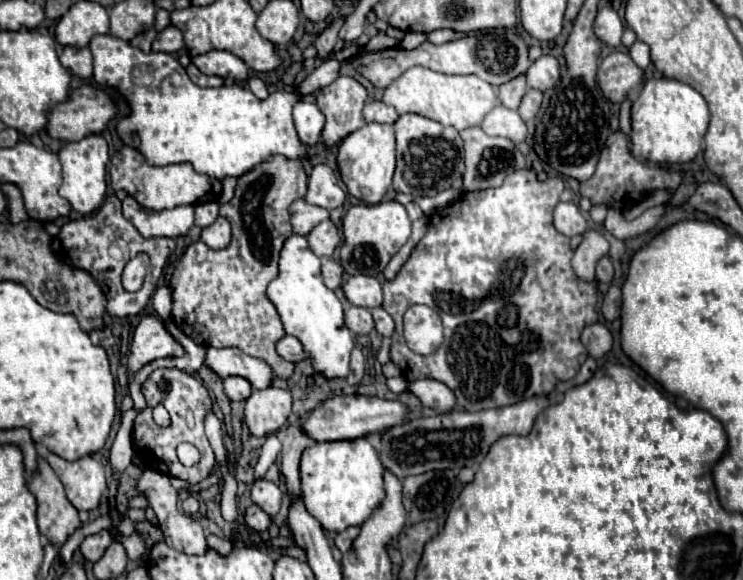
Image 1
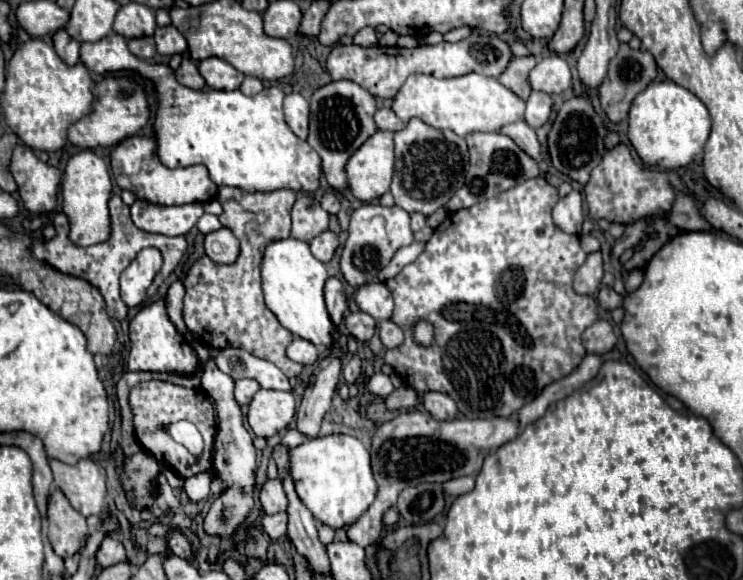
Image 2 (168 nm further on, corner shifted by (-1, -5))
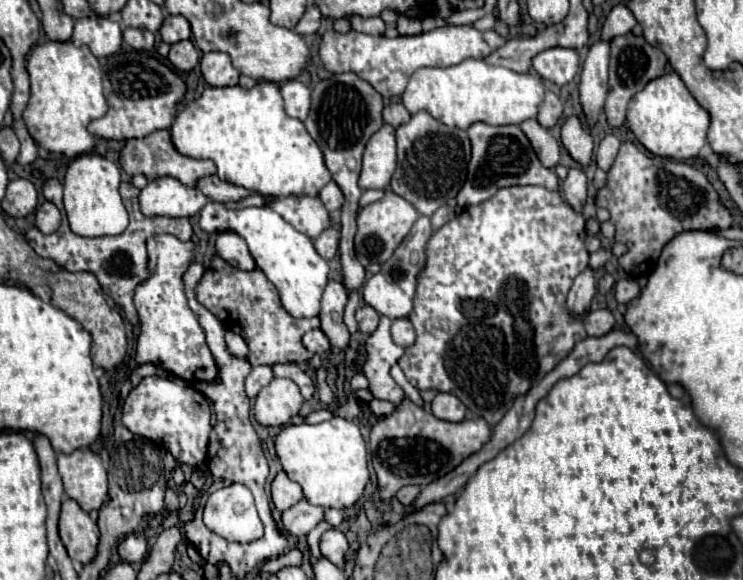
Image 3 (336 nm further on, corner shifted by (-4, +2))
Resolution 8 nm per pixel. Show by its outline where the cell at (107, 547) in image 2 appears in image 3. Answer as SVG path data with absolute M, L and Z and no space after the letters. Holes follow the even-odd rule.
M131 533L119 543L117 551L127 563L141 563L147 557L147 537L143 533Z

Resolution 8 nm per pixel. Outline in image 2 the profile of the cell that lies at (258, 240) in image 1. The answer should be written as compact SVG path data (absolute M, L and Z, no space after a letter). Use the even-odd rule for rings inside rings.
M220 186L216 200L222 204L226 226L240 240L240 254L232 264L216 264L208 256L198 258L184 280L184 322L188 330L208 348L222 350L226 346L246 350L256 358L276 364L288 378L296 378L302 366L286 356L286 346L294 334L286 330L278 318L266 308L262 294L260 264L268 244L280 240L280 226L290 224L290 210L296 202L296 192L282 188L272 192L246 192L242 188Z

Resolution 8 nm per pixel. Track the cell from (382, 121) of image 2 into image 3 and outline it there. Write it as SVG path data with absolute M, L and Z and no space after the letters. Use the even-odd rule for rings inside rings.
M391 103L383 109L383 121L391 127L399 127L411 119L409 111L403 107L403 103Z

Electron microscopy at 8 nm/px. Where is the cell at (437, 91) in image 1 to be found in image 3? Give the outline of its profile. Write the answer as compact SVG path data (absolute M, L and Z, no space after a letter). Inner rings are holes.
M467 59L451 67L417 69L409 79L405 93L401 95L401 103L411 115L427 111L433 119L459 129L467 129L477 121L491 125L519 125L537 117L537 111L545 99L545 91L547 87L537 73L515 73L505 67L487 65L483 59Z

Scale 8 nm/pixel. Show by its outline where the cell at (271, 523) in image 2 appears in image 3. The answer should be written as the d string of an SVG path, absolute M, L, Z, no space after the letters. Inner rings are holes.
M299 501L295 507L283 511L283 527L291 535L307 535L325 517L325 509L311 505L309 501Z

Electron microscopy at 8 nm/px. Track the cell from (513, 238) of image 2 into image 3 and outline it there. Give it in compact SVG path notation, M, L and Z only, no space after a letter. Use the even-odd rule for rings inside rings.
M537 185L505 187L503 191L497 191L491 199L483 201L481 205L463 209L453 221L437 229L427 243L427 267L419 275L415 307L413 313L409 315L409 321L417 331L417 343L413 347L407 347L403 359L399 359L399 367L403 369L407 381L419 391L435 389L443 393L453 393L471 413L485 419L489 425L499 423L499 419L503 419L503 415L511 409L515 397L525 395L535 383L539 383L539 379L543 379L543 375L547 375L561 359L569 355L571 347L577 341L587 337L583 321L573 319L565 309L567 291L571 289L573 279L587 267L587 261L589 261L589 253L585 249L585 219L581 213L573 211L571 205L567 205L557 191L547 191L545 187L537 187Z

